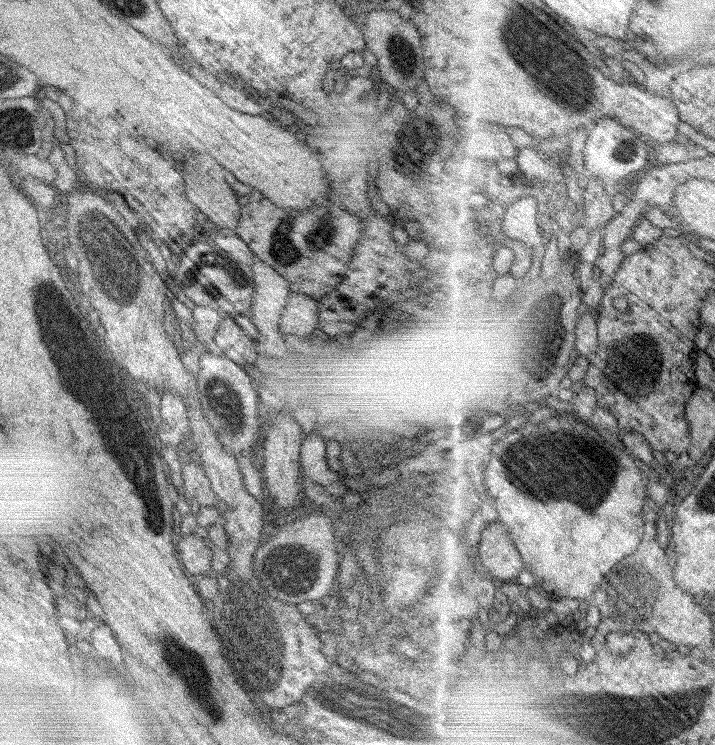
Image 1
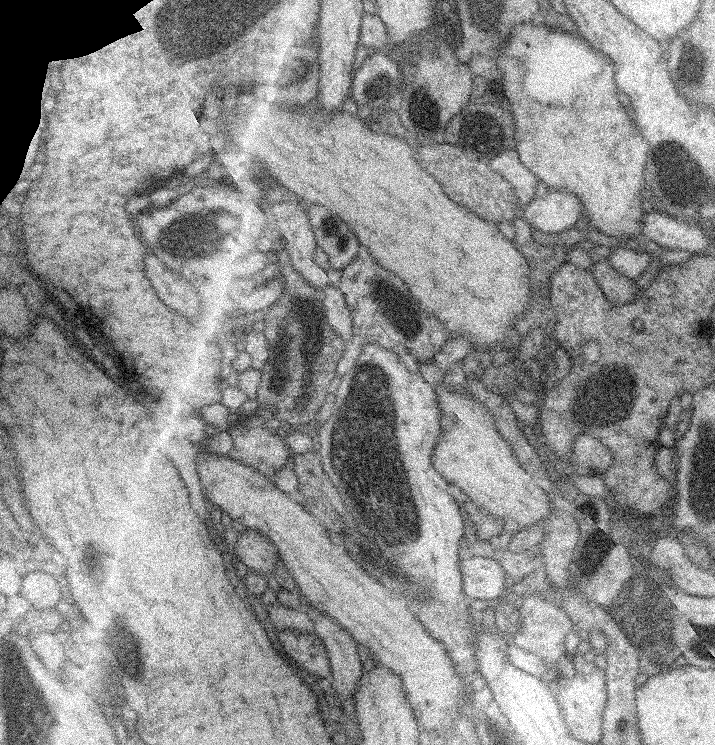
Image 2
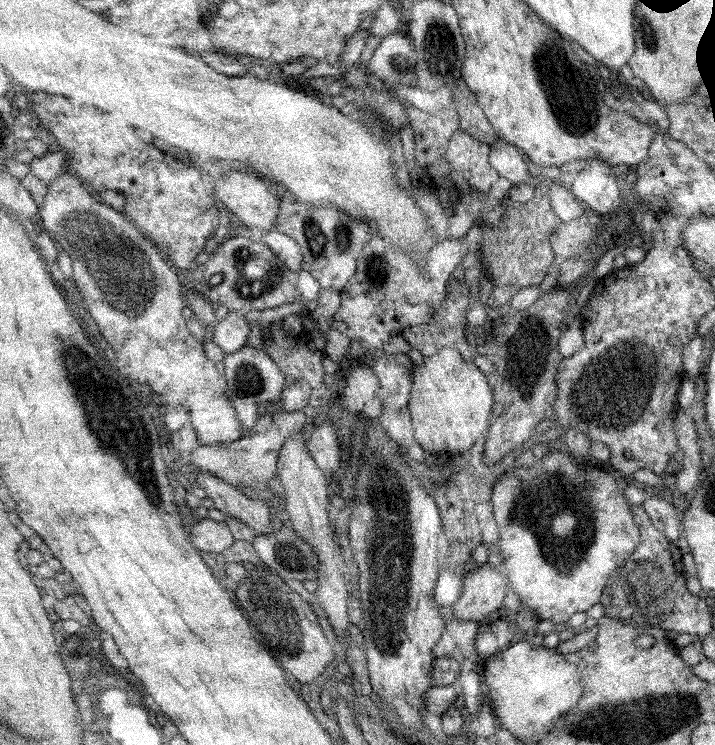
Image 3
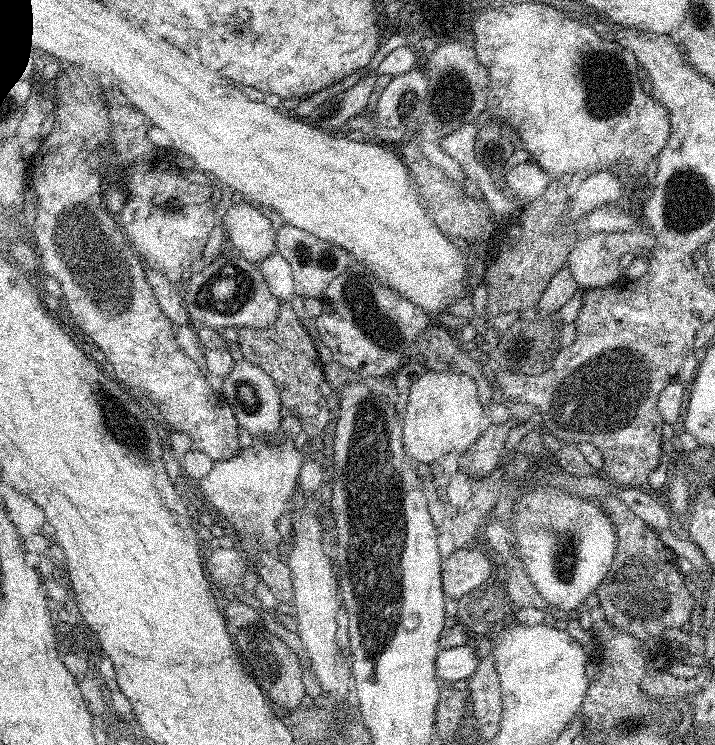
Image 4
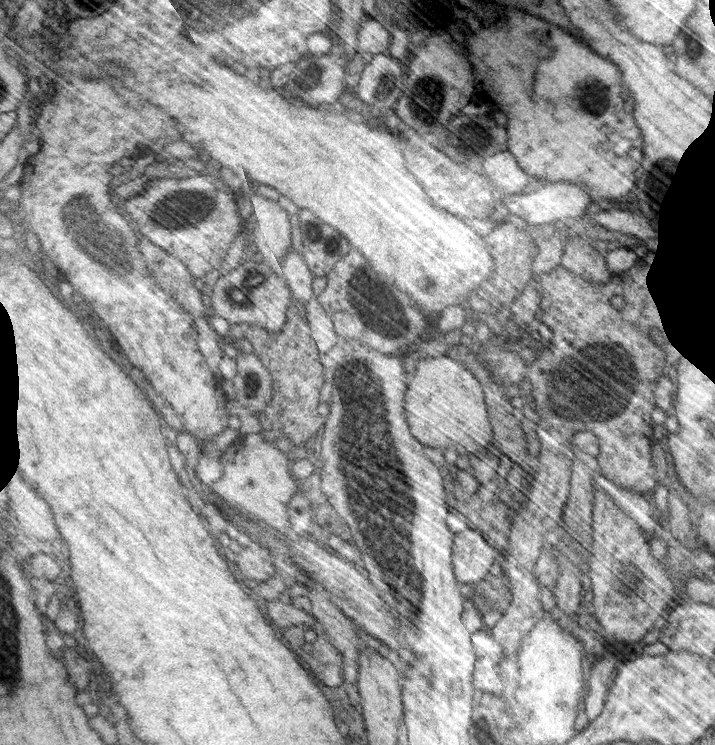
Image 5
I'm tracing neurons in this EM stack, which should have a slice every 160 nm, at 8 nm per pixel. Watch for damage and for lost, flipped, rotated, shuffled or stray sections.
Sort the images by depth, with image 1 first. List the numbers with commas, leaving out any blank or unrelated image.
1, 3, 4, 5, 2

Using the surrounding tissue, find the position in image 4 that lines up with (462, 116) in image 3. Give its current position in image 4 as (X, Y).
(467, 132)

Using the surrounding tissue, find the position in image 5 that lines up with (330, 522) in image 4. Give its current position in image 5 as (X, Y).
(340, 510)

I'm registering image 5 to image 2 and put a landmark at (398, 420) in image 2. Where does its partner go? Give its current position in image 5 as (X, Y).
(379, 397)

